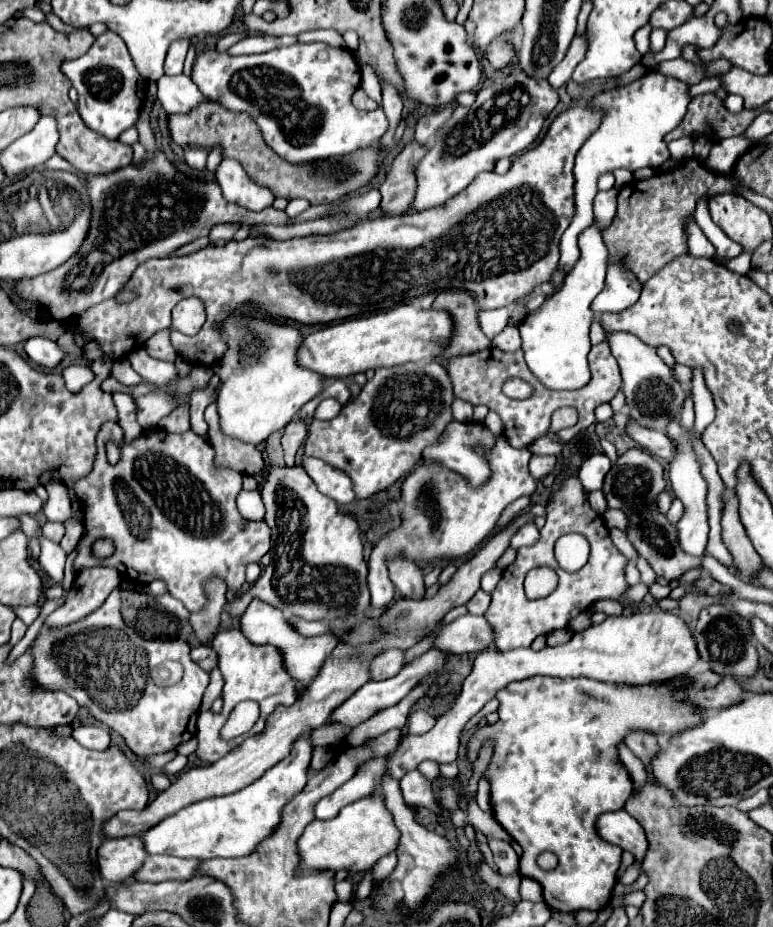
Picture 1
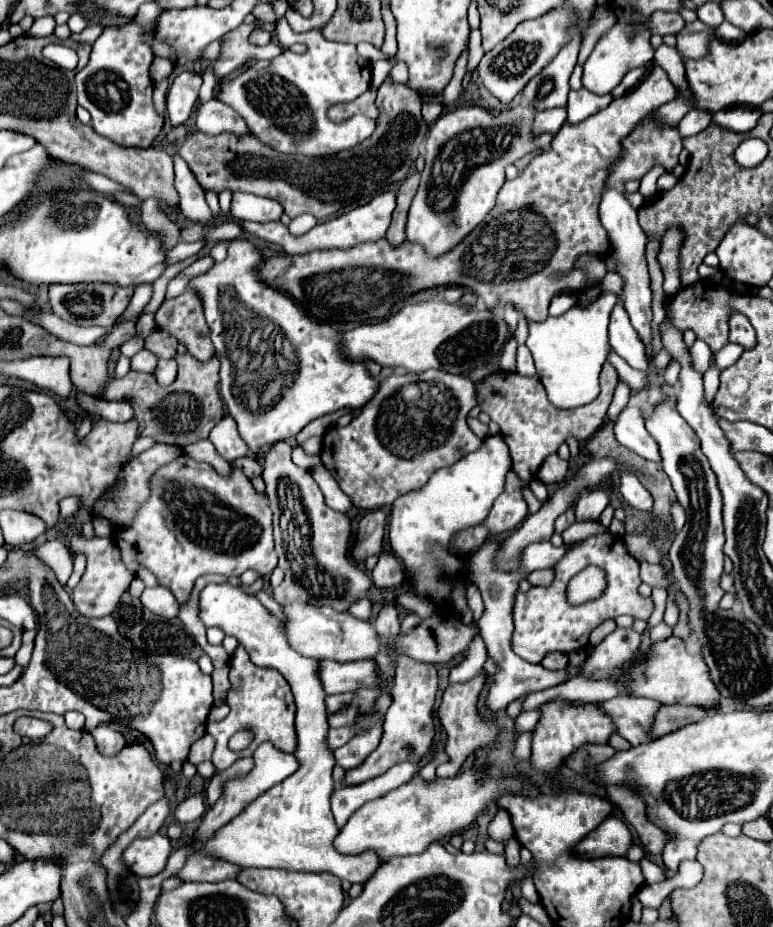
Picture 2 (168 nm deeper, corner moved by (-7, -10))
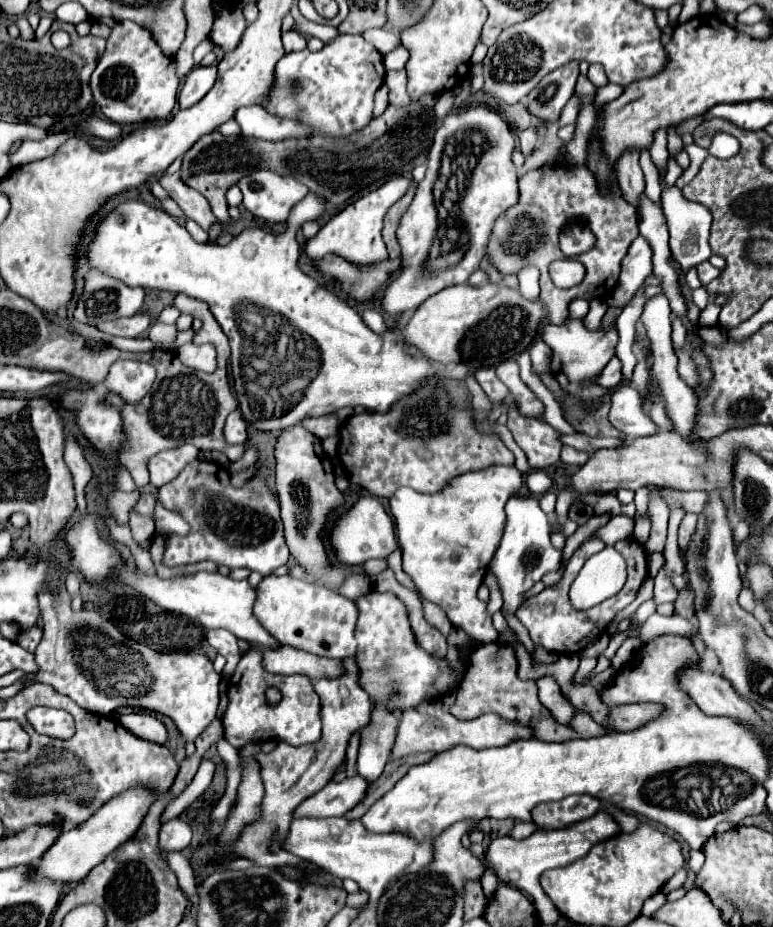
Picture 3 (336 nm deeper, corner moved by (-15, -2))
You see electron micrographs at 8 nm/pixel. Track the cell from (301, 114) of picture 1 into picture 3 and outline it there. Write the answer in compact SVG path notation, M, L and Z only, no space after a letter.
M339 35L317 53L309 49L287 53L277 63L271 101L265 109L279 117L303 119L319 135L351 135L373 119L373 95L383 79L383 55L361 35Z

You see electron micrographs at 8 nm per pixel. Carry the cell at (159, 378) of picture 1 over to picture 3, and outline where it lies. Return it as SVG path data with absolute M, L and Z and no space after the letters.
M187 343L187 345L177 349L177 355L189 367L201 369L205 373L213 373L215 371L215 353L213 353L213 345L211 343L205 343L205 345Z

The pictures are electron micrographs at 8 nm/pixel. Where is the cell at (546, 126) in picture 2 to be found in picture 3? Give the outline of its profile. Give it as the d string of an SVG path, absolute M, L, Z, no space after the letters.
M527 129L527 131L521 131L521 133L519 133L519 147L521 147L521 153L523 153L525 157L529 157L529 155L533 153L535 141L537 141L535 129Z

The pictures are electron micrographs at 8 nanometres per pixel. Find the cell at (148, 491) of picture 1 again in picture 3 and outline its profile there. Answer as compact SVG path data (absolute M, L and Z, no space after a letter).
M193 461L177 479L159 489L159 497L169 511L177 511L191 525L191 533L187 537L155 531L157 535L167 535L163 563L169 567L209 559L229 569L245 567L261 575L271 575L277 567L289 561L279 503L259 477L253 477L243 489L235 489L223 467L209 461Z

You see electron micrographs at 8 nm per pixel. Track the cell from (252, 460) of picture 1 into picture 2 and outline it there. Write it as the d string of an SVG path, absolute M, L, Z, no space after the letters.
M225 415L209 433L211 443L215 445L217 453L225 459L225 461L235 461L239 457L245 457L249 453L247 443L239 437L235 421L231 415Z

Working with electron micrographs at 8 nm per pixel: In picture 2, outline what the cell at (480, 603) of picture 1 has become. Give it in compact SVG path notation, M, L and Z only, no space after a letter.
M475 585L467 587L467 603L469 603L469 607L471 607L473 615L475 615L475 621L479 621L483 611L485 611L485 605L483 605L483 599L481 599L479 589Z

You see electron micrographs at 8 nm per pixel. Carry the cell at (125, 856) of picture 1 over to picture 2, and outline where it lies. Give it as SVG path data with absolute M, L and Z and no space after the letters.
M151 835L147 839L135 839L123 851L123 863L135 877L153 877L165 869L171 853L171 841L165 835Z

